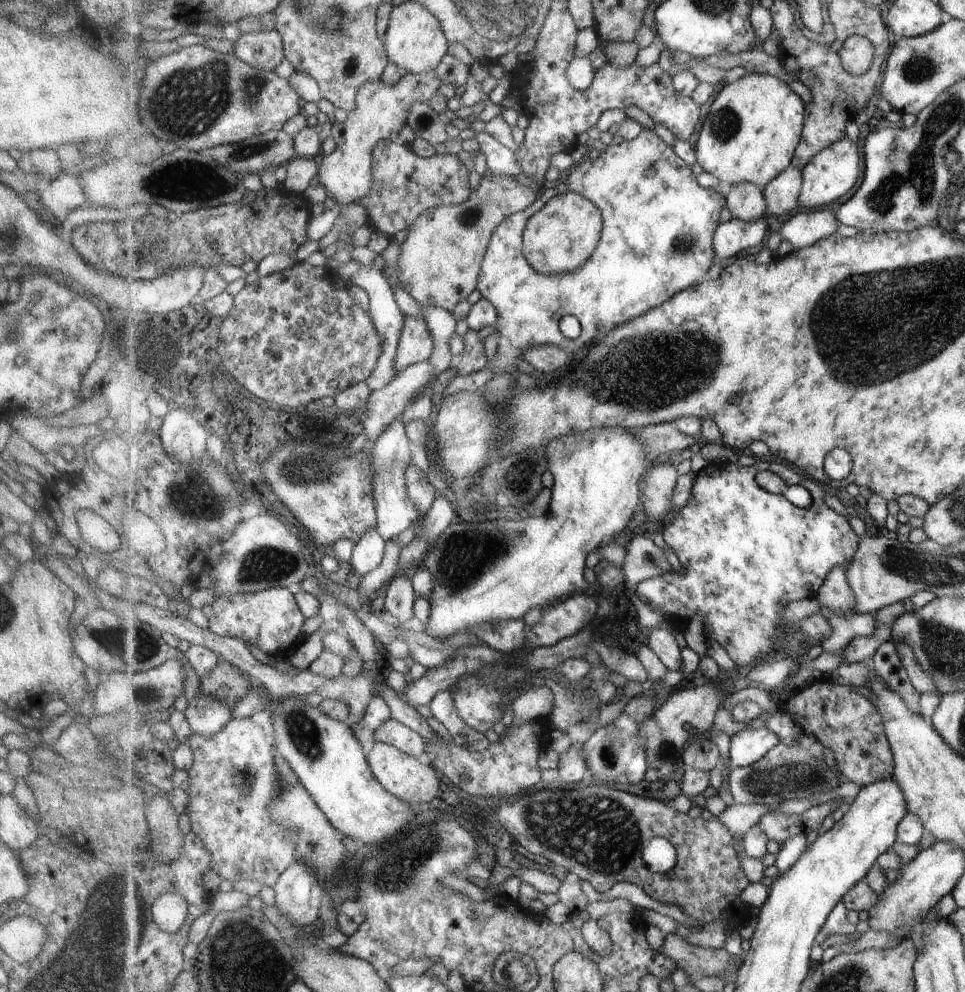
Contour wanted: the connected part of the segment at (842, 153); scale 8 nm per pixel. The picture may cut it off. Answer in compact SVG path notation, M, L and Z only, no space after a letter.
M844 136L839 142L835 142L833 146L829 146L814 156L802 170L803 186L798 198L799 206L808 210L815 206L827 206L843 198L849 190L853 190L863 172L863 154L857 142Z

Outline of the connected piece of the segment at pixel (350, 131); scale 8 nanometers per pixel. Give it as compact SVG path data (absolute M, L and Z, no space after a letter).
M400 68L399 73L401 78L393 88L389 88L383 80L367 82L367 86L363 86L358 94L357 108L348 113L345 122L335 122L331 127L336 148L318 159L319 174L316 180L327 195L335 199L336 205L341 206L339 214L343 214L343 210L351 204L362 204L363 197L373 190L372 158L375 146L384 140L396 142L399 132L407 124L411 104L417 100L430 102L443 86L436 70L427 74L411 74L405 68Z

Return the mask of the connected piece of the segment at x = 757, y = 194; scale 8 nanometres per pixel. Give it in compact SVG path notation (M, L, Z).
M750 182L728 186L725 196L732 217L739 218L743 222L766 218L767 201L760 186Z

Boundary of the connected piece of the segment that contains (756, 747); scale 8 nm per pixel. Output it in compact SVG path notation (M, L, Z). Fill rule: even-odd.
M745 728L731 736L728 759L732 767L751 766L779 744L779 736L769 728Z

